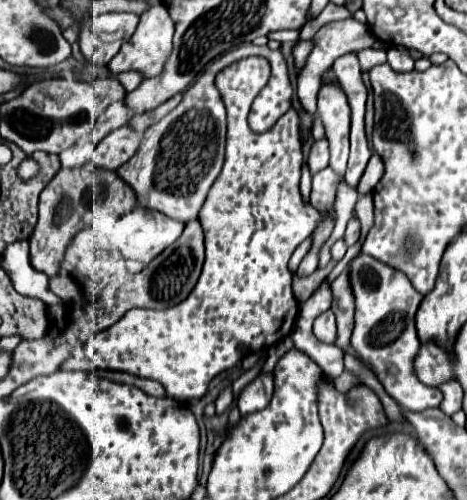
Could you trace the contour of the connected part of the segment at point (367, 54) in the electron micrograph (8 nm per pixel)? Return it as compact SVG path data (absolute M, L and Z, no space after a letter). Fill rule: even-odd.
M363 49L363 51L359 51L359 63L361 63L363 71L369 71L373 65L379 65L385 61L387 61L385 49Z

